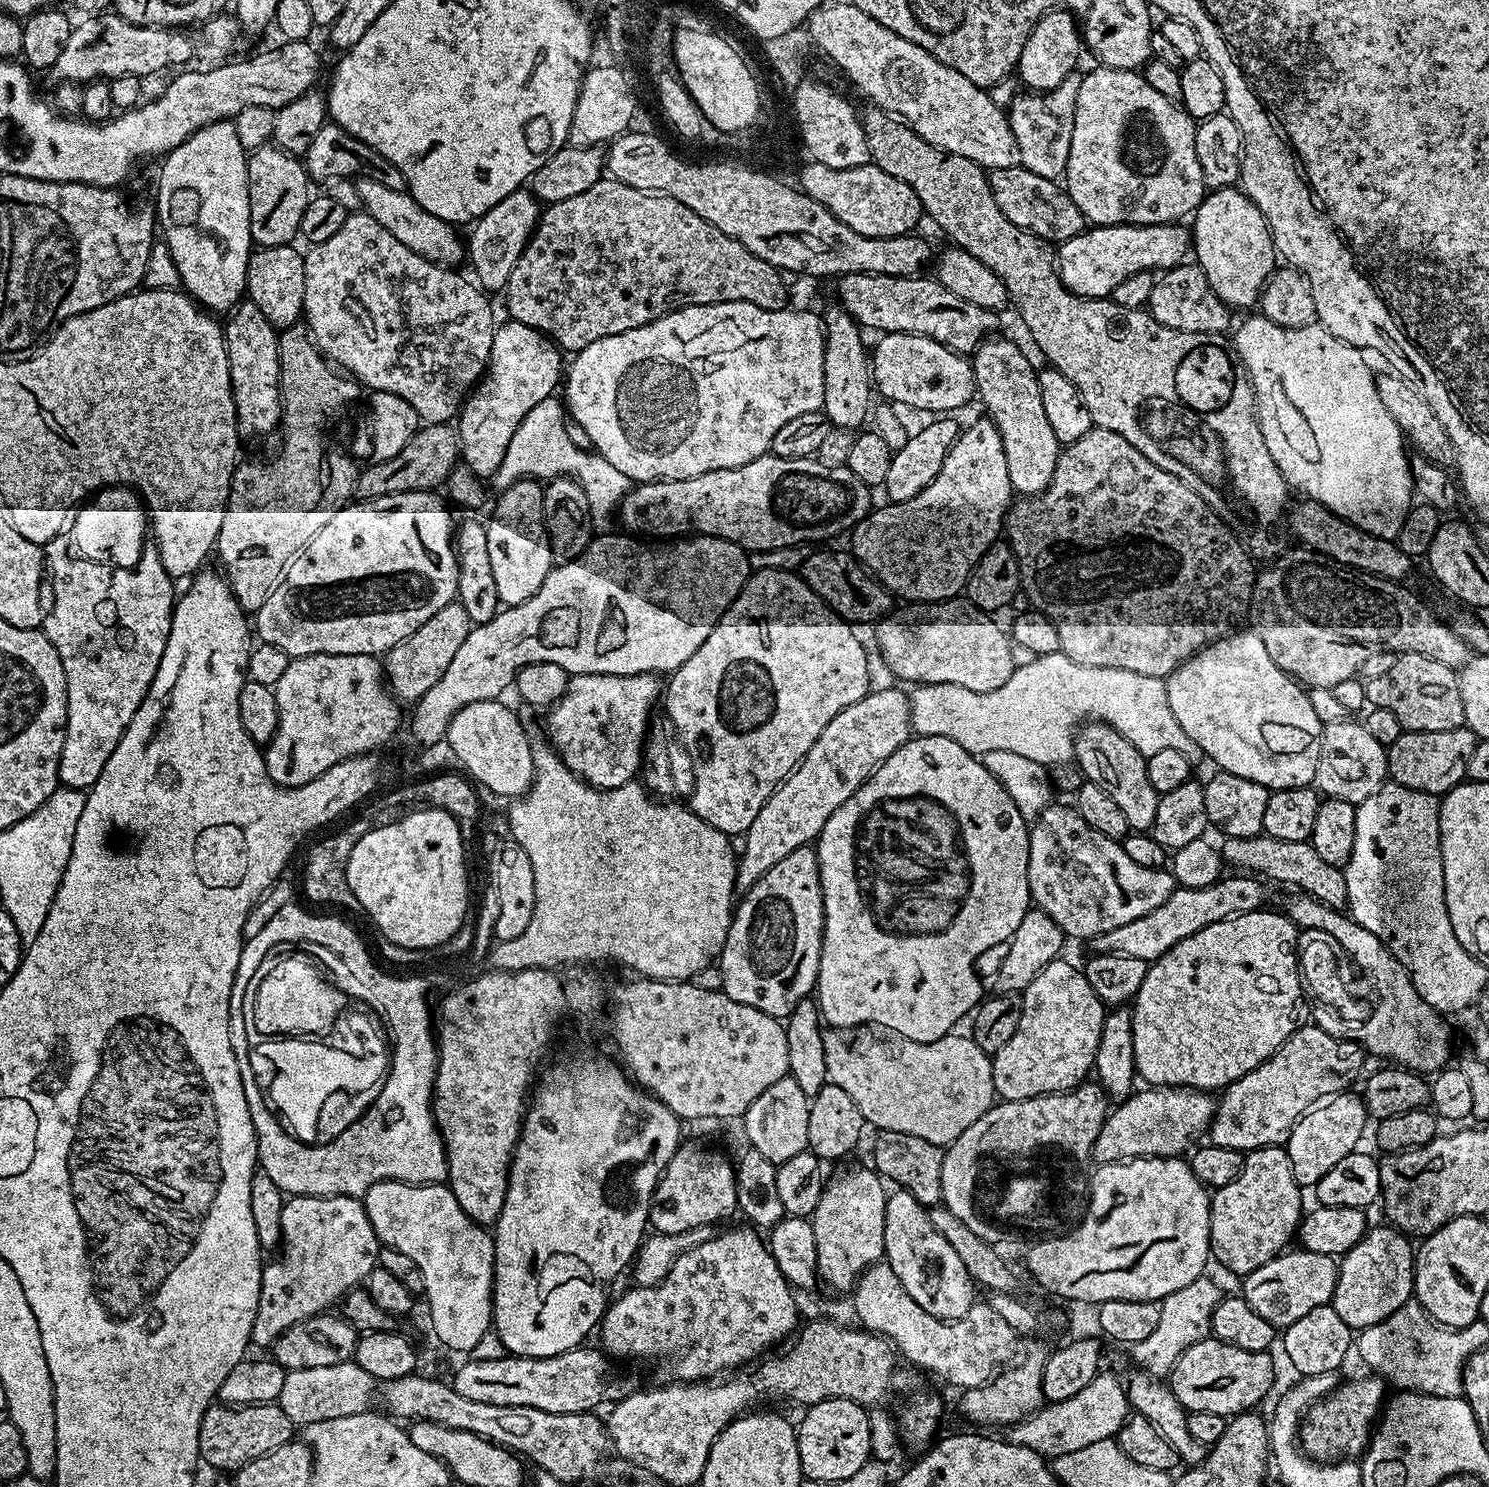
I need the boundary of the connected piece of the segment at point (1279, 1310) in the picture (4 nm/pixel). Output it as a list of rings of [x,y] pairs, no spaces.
[[[1303,1250],[1292,1251],[1281,1252],[1242,1280],[1242,1295],[1250,1310],[1266,1318],[1266,1322],[1270,1322],[1278,1330],[1289,1328],[1294,1322],[1298,1322],[1298,1318],[1302,1318],[1302,1314],[1310,1314],[1310,1310],[1329,1303],[1336,1289],[1337,1257]]]

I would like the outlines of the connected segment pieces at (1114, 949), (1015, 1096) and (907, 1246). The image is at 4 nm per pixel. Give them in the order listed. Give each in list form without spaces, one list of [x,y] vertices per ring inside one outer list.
[[[1252,874],[1232,875],[1236,876],[1225,875],[1210,886],[1201,888],[1176,887],[1170,898],[1166,898],[1162,906],[1150,910],[1150,914],[1142,914],[1142,918],[1134,918],[1134,922],[1126,922],[1126,926],[1114,926],[1114,930],[1106,930],[1106,934],[1092,937],[1091,951],[1102,954],[1126,954],[1126,958],[1142,958],[1154,962],[1162,958],[1166,950],[1178,946],[1182,938],[1190,938],[1190,934],[1198,934],[1198,930],[1214,926],[1214,922],[1261,911],[1265,907],[1265,885]]]
[[[1057,958],[1030,982],[1030,986],[1022,993],[1024,1005],[1022,1018],[1018,1022],[1018,1030],[1010,1037],[1010,1042],[1002,1046],[992,1056],[992,1073],[994,1086],[1000,1100],[1021,1100],[1035,1096],[1049,1096],[1051,1092],[1069,1092],[1089,1079],[1096,1063],[1098,1038],[1102,1034],[1102,1022],[1106,1006],[1090,990],[1090,982],[1086,982],[1083,971],[1072,964],[1067,964],[1064,958]]]
[[[896,1190],[886,1202],[886,1226],[884,1227],[883,1259],[898,1274],[906,1294],[939,1320],[960,1320],[968,1315],[974,1297],[974,1282],[943,1234],[931,1225],[929,1209],[918,1203],[911,1194]]]

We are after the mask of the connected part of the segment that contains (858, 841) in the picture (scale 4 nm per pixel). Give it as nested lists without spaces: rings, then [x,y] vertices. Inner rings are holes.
[[[913,735],[902,747],[894,750],[890,758],[882,761],[872,771],[872,777],[854,794],[850,794],[850,798],[846,798],[846,802],[842,802],[834,814],[830,814],[826,826],[822,826],[814,841],[824,899],[824,937],[814,992],[818,997],[823,1023],[841,1030],[881,1024],[892,1031],[889,1033],[914,1042],[934,1042],[949,1035],[955,1029],[952,1027],[964,1015],[965,1019],[985,995],[972,963],[979,956],[986,955],[991,948],[999,949],[1007,945],[1028,913],[1028,830],[1024,816],[1014,806],[1010,794],[1006,794],[1002,782],[998,782],[998,778],[986,770],[983,759],[973,756],[950,738]]]

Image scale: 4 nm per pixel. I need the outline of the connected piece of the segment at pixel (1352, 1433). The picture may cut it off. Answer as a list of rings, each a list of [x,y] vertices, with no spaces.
[[[1364,1374],[1360,1384],[1352,1380],[1349,1384],[1337,1383],[1322,1400],[1316,1401],[1305,1411],[1298,1433],[1298,1444],[1305,1456],[1317,1462],[1339,1462],[1345,1458],[1356,1458],[1367,1449],[1374,1425],[1386,1404],[1386,1384],[1375,1374]]]

